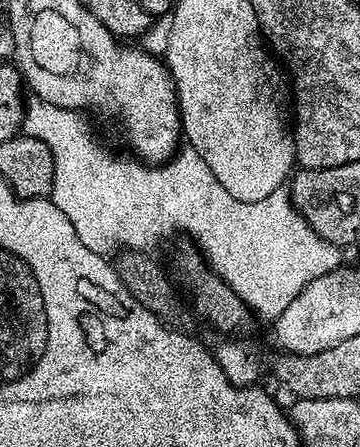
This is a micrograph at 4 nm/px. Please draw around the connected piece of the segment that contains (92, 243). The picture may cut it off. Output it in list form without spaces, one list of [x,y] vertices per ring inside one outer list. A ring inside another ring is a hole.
[[[31,97],[26,100],[23,109],[23,126],[21,128],[22,134],[37,137],[37,141],[45,141],[45,145],[49,145],[49,153],[53,153],[53,189],[49,198],[52,203],[57,205],[57,209],[61,209],[61,213],[65,213],[65,217],[69,217],[69,225],[73,225],[73,229],[77,229],[77,237],[81,241],[81,245],[85,245],[85,249],[93,249],[93,253],[104,257],[111,257],[111,254],[114,256],[116,253],[124,251],[147,253],[150,247],[157,246],[162,239],[167,239],[170,235],[175,235],[180,231],[181,234],[188,235],[189,238],[196,239],[199,242],[200,248],[198,247],[198,250],[201,252],[207,266],[224,283],[229,284],[233,289],[233,293],[237,293],[237,297],[241,297],[241,301],[248,309],[258,318],[260,315],[261,318],[267,319],[267,321],[274,321],[278,315],[285,313],[285,309],[289,309],[289,301],[293,301],[293,297],[297,297],[297,293],[301,293],[301,289],[305,289],[305,285],[309,285],[309,281],[317,281],[317,277],[321,277],[325,273],[340,270],[342,263],[339,262],[342,261],[344,252],[321,238],[308,225],[305,217],[299,215],[298,209],[291,204],[291,192],[286,186],[279,187],[273,193],[269,193],[269,197],[265,197],[265,201],[253,201],[252,203],[237,201],[233,197],[229,197],[229,193],[225,193],[225,185],[221,185],[221,181],[217,181],[213,177],[213,173],[209,173],[209,165],[205,165],[205,161],[201,161],[199,154],[190,145],[177,150],[174,156],[165,163],[151,166],[142,161],[132,161],[133,163],[130,163],[121,155],[106,155],[99,148],[99,143],[95,140],[90,125],[87,124],[87,118],[88,116],[84,112],[49,105],[44,99]]]

